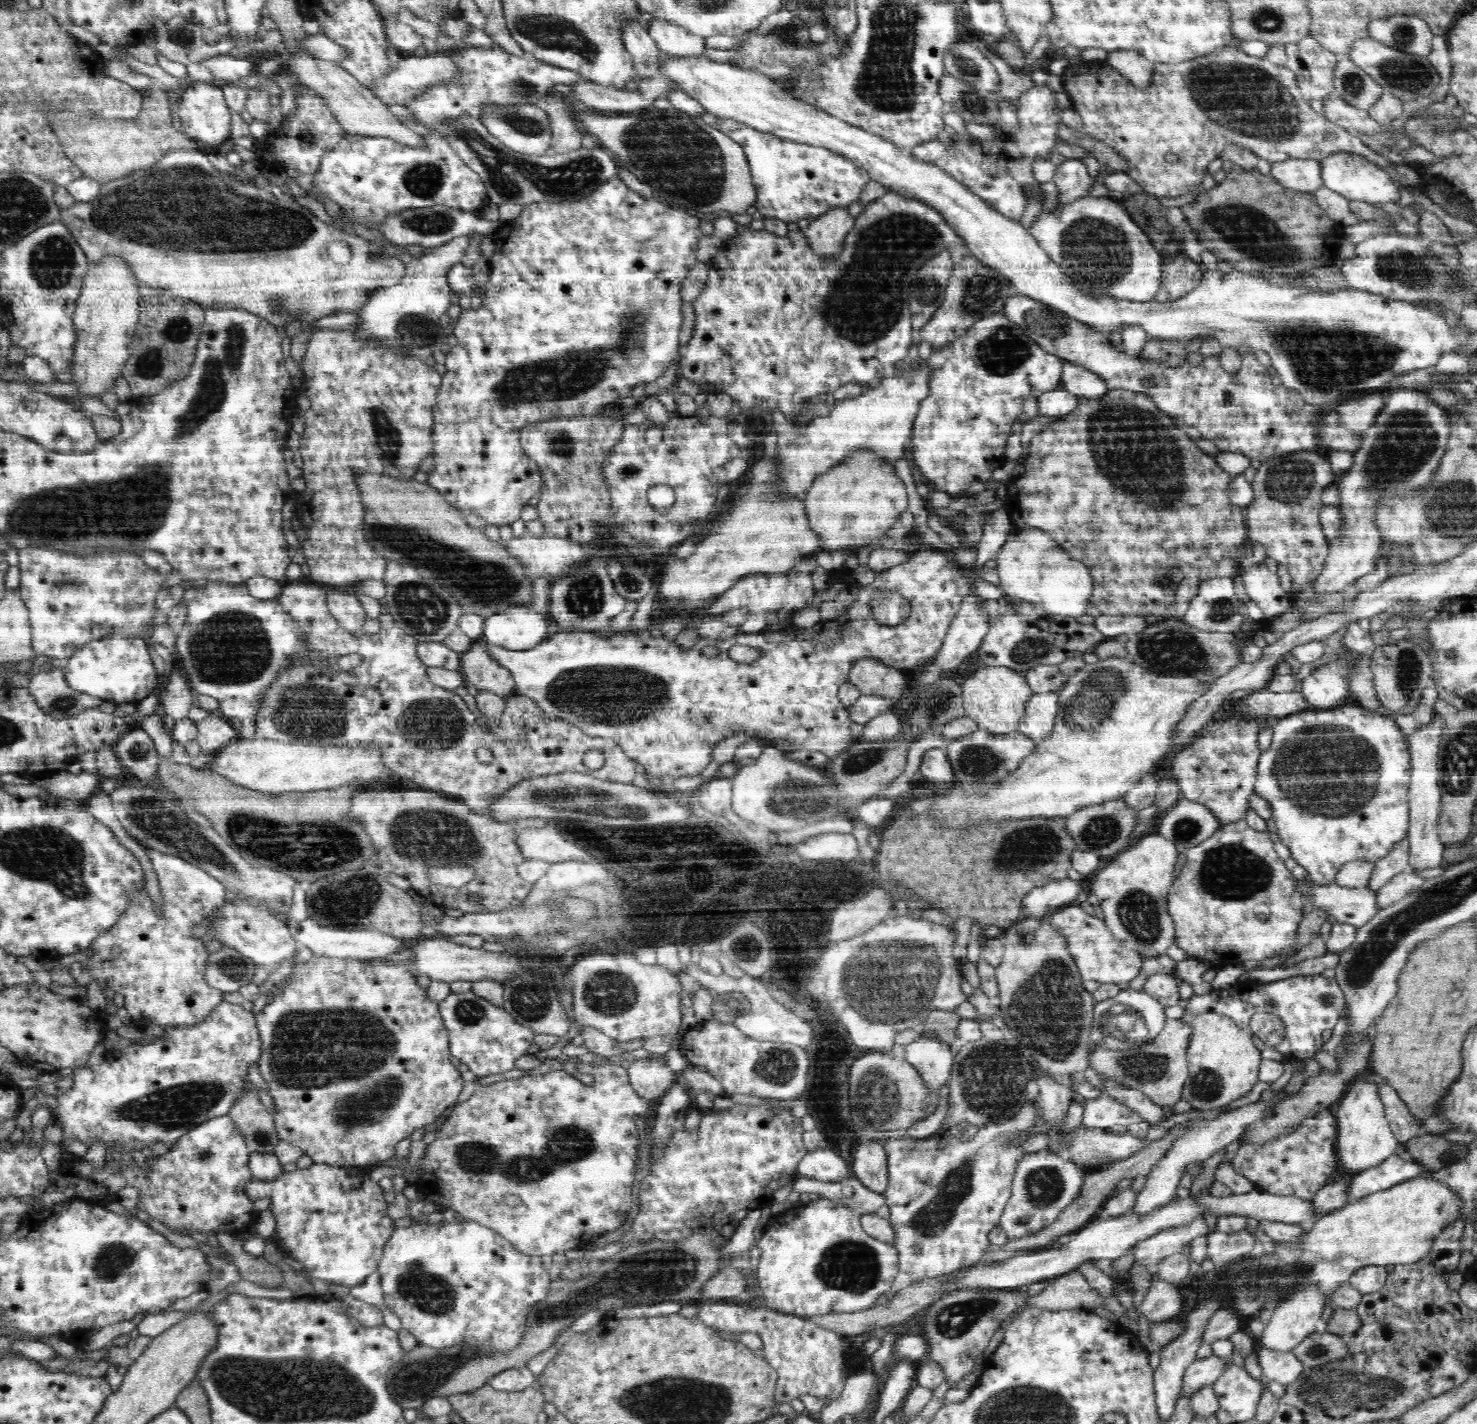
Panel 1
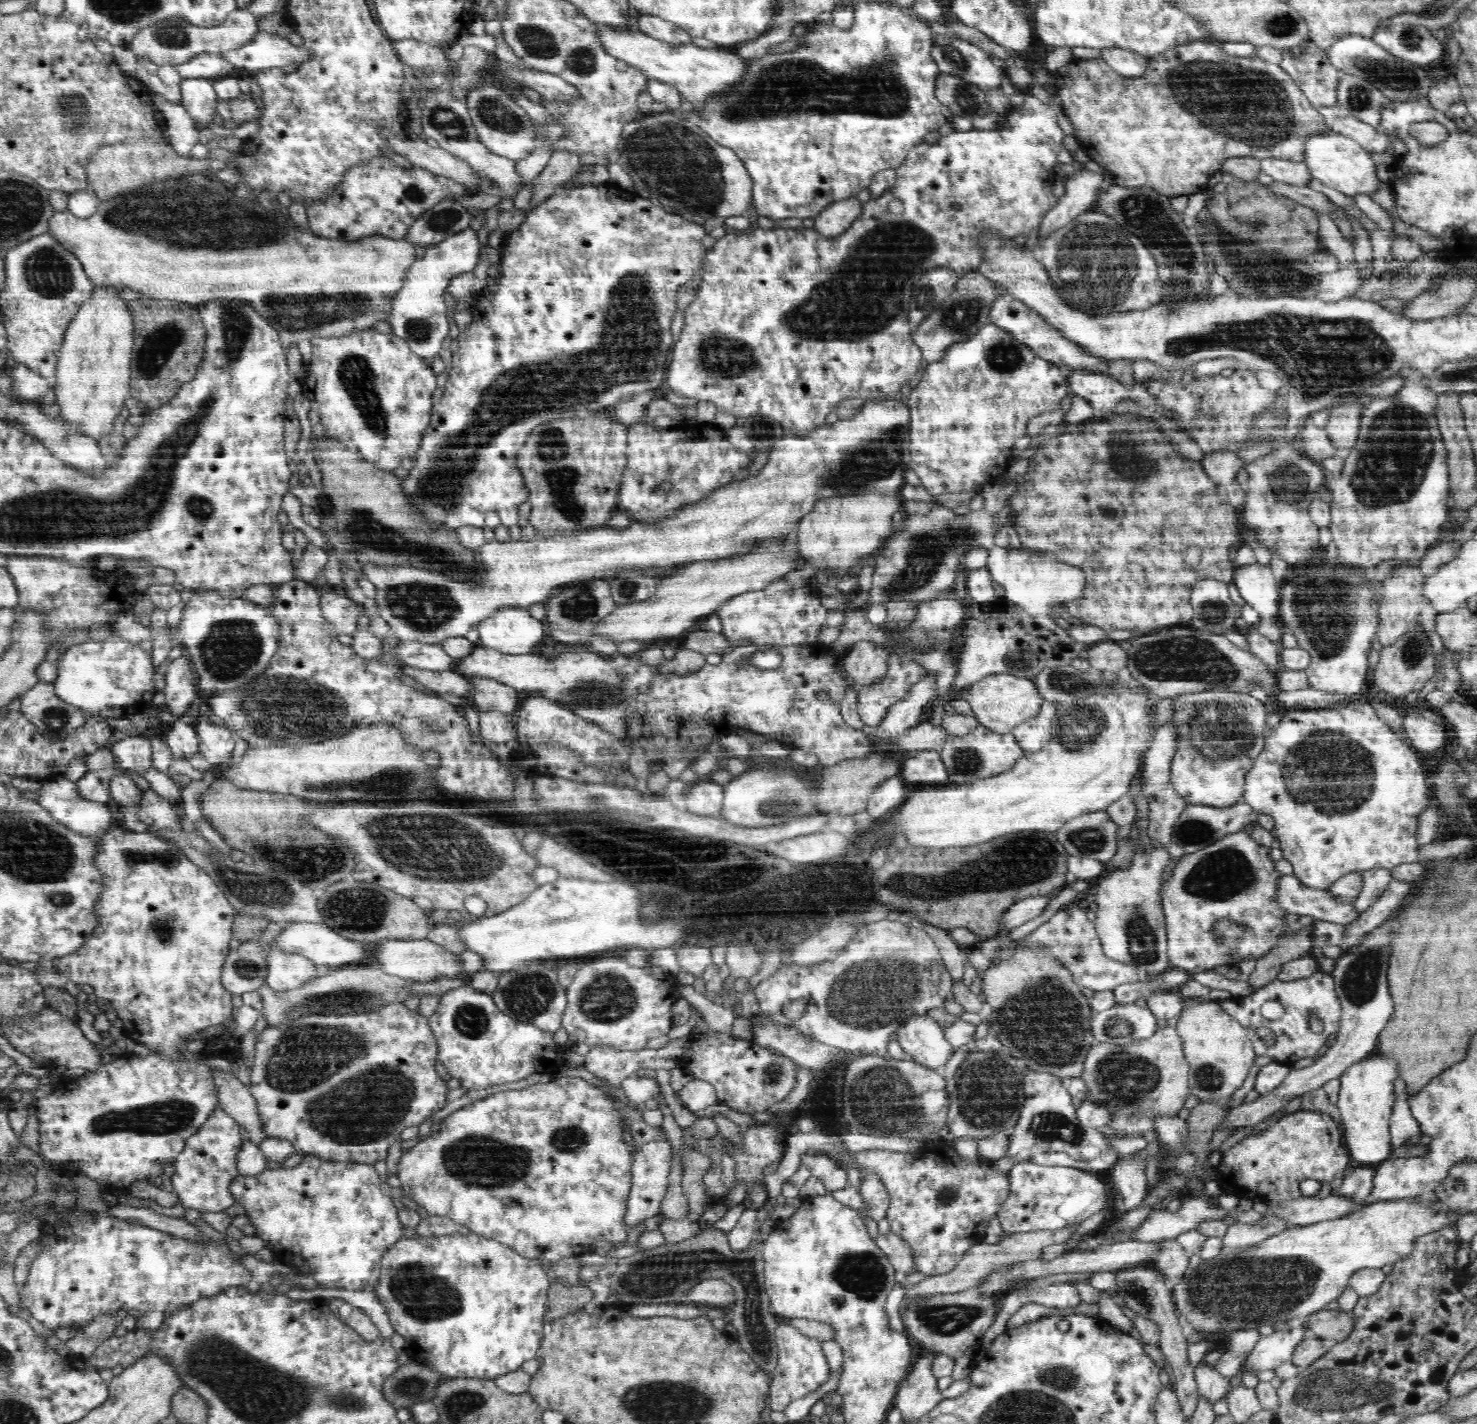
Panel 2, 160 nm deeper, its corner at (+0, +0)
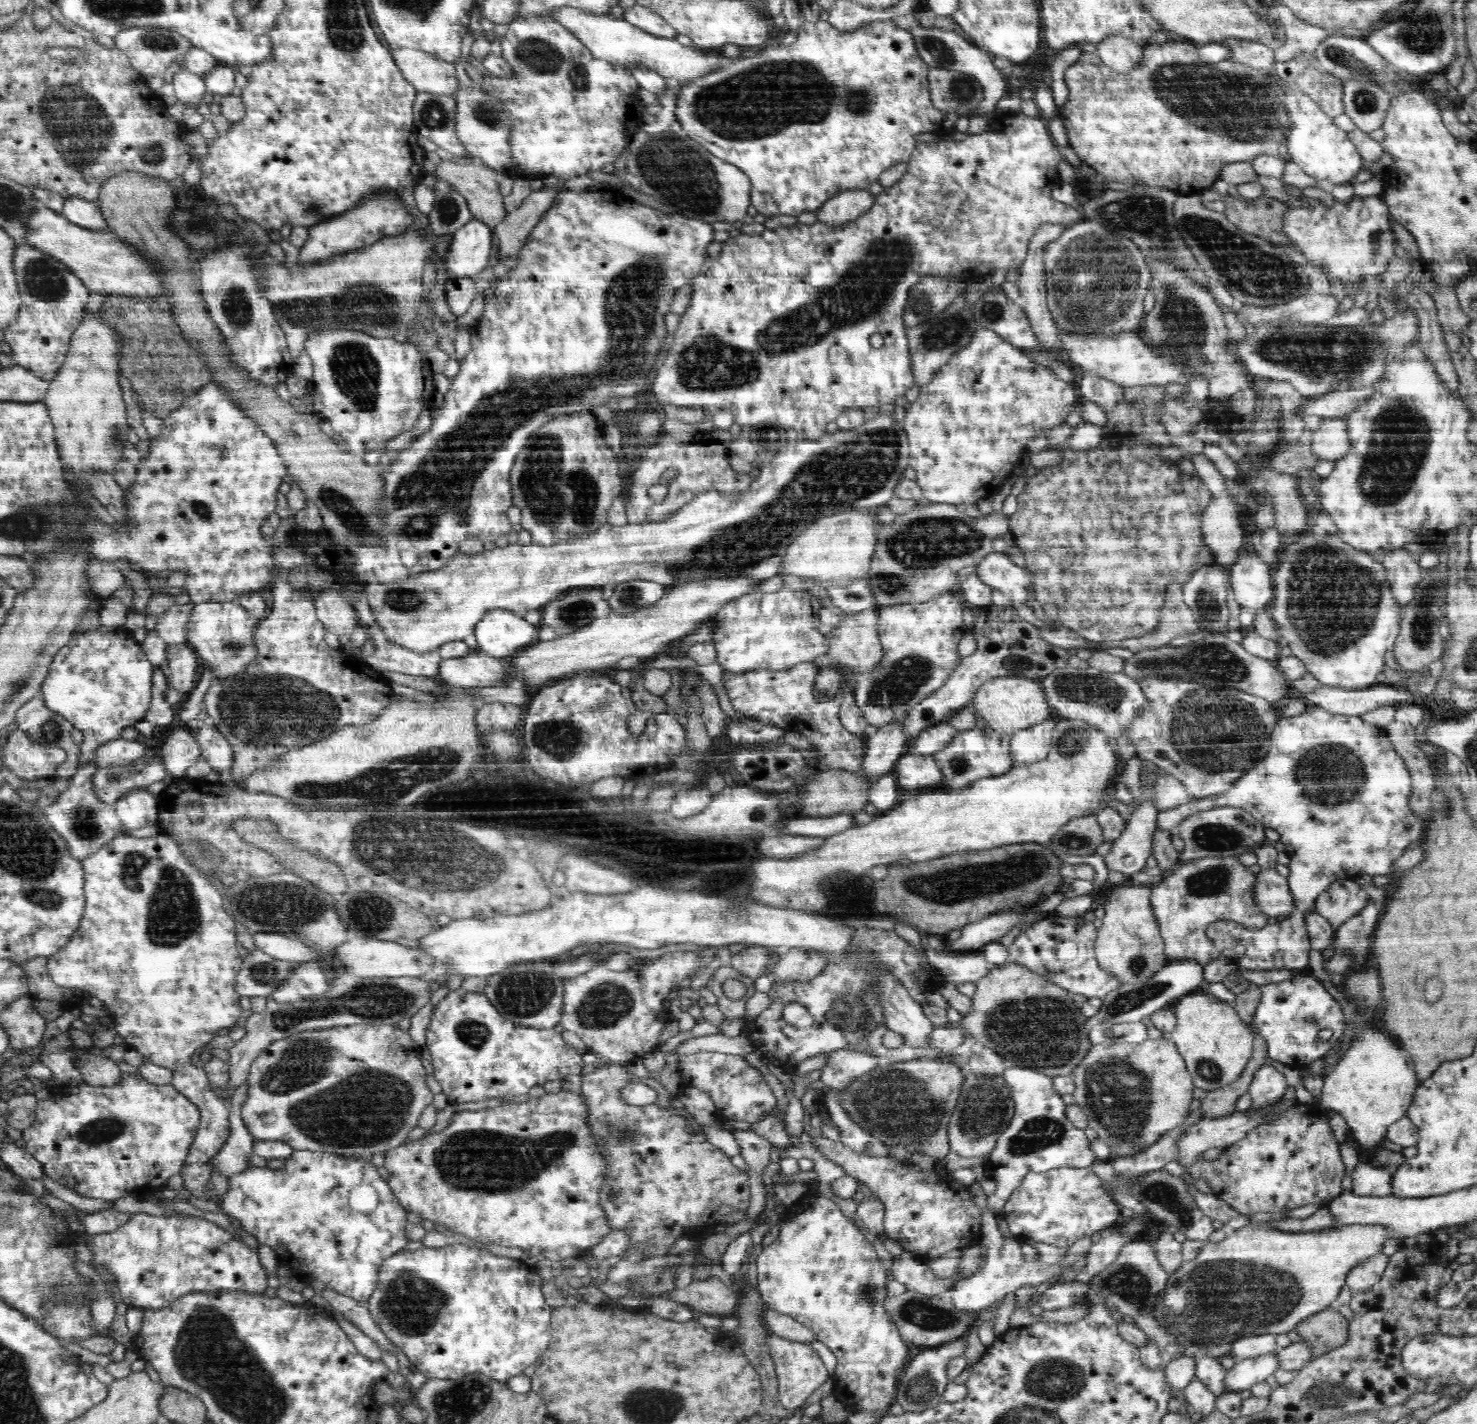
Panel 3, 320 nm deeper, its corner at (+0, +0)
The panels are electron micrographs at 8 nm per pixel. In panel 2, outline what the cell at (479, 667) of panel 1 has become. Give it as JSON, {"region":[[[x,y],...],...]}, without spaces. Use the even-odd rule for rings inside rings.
{"region":[[[470,678],[474,687],[473,702],[479,713],[497,710],[511,714],[519,706],[518,694],[514,688],[491,678]]]}

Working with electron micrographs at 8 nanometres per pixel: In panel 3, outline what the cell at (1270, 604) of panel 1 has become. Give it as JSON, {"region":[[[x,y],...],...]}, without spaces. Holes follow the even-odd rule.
{"region":[[[1258,556],[1238,558],[1228,567],[1236,602],[1244,608],[1269,608],[1274,600],[1272,567]]]}

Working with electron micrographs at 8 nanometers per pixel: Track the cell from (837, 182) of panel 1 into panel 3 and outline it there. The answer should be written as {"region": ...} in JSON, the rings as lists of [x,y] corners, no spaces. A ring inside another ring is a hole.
{"region":[[[803,21],[797,34],[796,42],[791,46],[773,46],[766,45],[764,52],[753,58],[737,58],[732,64],[724,68],[718,68],[716,72],[710,72],[706,76],[698,77],[692,82],[686,82],[682,85],[677,97],[675,106],[675,116],[682,126],[682,134],[686,134],[690,140],[696,144],[704,146],[710,154],[716,158],[734,165],[740,166],[742,172],[749,176],[752,188],[750,191],[750,200],[757,212],[766,217],[774,217],[780,214],[788,216],[798,216],[802,211],[814,211],[822,206],[832,196],[839,192],[866,189],[890,166],[908,163],[912,153],[916,148],[917,142],[914,137],[920,132],[939,133],[943,127],[953,126],[955,117],[936,109],[933,106],[930,95],[930,84],[928,83],[928,72],[930,67],[922,63],[918,57],[916,45],[910,35],[910,30],[898,28],[892,21],[876,22],[872,25],[863,26],[862,29],[853,32],[838,31],[832,27],[829,22],[807,22]]]}

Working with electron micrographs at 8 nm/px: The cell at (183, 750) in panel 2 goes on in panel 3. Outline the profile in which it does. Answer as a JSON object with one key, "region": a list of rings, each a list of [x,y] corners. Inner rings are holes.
{"region":[[[186,726],[174,728],[159,750],[167,774],[183,778],[188,768],[201,756],[201,748],[192,731]]]}

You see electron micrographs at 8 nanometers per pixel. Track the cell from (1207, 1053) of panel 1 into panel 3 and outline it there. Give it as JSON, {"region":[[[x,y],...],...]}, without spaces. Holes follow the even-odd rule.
{"region":[[[1195,991],[1182,996],[1173,1012],[1177,1024],[1170,1040],[1183,1057],[1194,1086],[1212,1091],[1236,1080],[1252,1057],[1254,1035],[1243,1024],[1234,1006]]]}

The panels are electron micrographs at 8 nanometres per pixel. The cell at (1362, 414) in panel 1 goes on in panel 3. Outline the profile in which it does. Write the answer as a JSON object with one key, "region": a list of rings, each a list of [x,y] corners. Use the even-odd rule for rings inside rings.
{"region":[[[1344,418],[1324,420],[1320,428],[1314,430],[1309,447],[1318,461],[1340,460],[1350,448],[1346,420]]]}

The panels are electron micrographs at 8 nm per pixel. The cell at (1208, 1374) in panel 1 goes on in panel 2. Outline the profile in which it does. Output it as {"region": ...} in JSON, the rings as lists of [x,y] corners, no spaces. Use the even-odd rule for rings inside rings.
{"region":[[[1256,1328],[1238,1330],[1238,1332],[1233,1332],[1230,1337],[1230,1347],[1222,1353],[1221,1359],[1214,1366],[1214,1369],[1218,1369],[1218,1373],[1228,1378],[1242,1370],[1247,1356],[1254,1350],[1261,1335]]]}

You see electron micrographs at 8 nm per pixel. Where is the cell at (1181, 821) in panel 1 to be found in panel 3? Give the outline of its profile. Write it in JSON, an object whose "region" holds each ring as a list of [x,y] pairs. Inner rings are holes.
{"region":[[[1220,806],[1196,812],[1188,818],[1184,818],[1175,830],[1185,843],[1183,851],[1178,855],[1179,861],[1200,860],[1200,858],[1220,858],[1225,856],[1239,856],[1246,852],[1253,852],[1267,841],[1265,826],[1258,822],[1249,812],[1243,808],[1232,806]]]}

